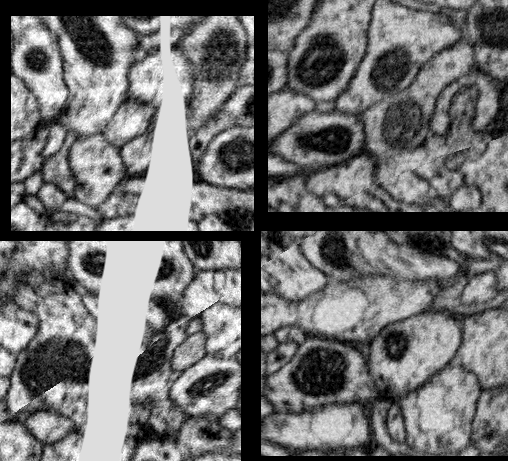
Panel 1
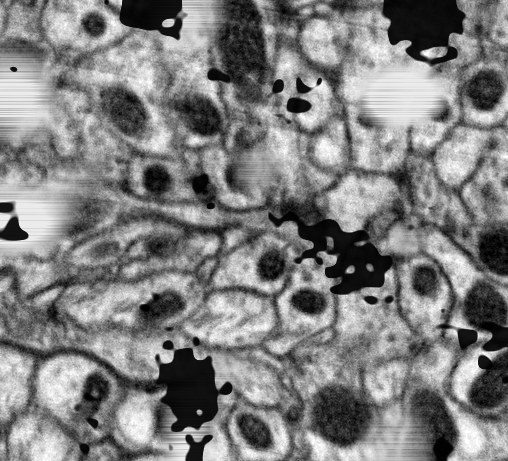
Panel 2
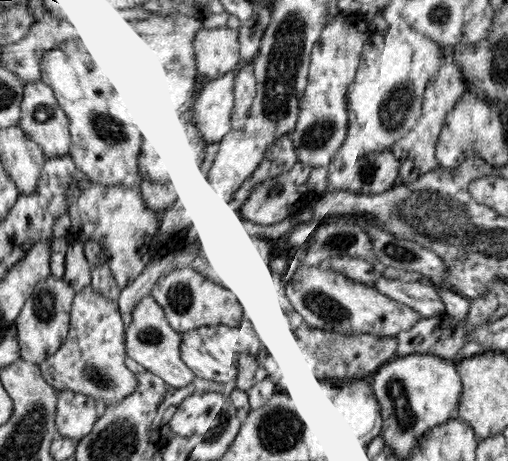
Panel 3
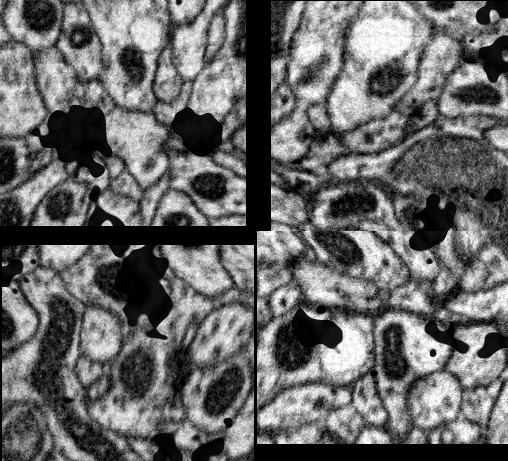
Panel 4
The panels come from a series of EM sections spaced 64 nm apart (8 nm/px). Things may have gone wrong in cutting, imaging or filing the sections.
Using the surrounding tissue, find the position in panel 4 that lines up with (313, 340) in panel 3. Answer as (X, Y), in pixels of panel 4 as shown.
(322, 268)

